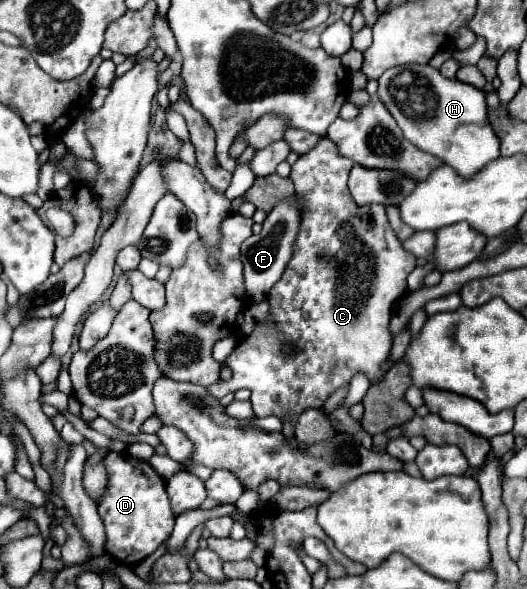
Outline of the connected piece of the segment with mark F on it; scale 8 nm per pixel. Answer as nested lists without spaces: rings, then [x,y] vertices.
[[[295,197],[283,199],[265,219],[263,223],[263,231],[259,235],[251,235],[247,241],[243,241],[241,245],[241,261],[243,261],[243,283],[245,283],[245,291],[247,297],[253,303],[259,303],[267,297],[269,289],[281,279],[289,259],[291,259],[291,251],[293,251],[293,239],[299,231],[299,219],[301,213],[299,209],[295,209]]]

